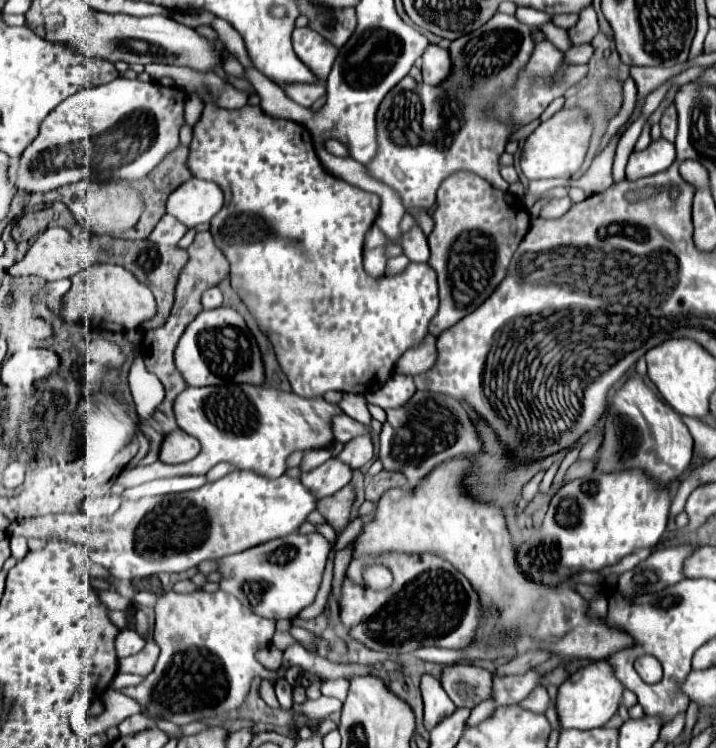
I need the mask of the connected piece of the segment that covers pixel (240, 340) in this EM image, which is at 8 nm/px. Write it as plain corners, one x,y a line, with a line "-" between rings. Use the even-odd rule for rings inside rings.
232,307
202,311
178,341
174,363
188,385
224,385
224,383
264,383
264,361
254,335
248,331
242,315

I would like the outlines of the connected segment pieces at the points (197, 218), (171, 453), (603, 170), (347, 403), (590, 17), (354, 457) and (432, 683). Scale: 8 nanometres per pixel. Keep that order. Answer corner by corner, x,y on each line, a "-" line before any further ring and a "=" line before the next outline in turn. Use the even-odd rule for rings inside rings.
192,177
168,197
166,211
186,227
196,227
200,223
210,223
222,205
224,193
216,183
=
182,429
172,431
160,449
162,463
186,463
200,453
200,443
196,437
184,433
=
612,137
612,141
608,143
608,147
592,161
590,169
586,171
586,175
582,175
576,181
576,187
584,189
586,195
594,195
600,191
606,191
614,181
612,181
612,159
614,159
614,149
616,149
616,137
=
344,393
344,397
342,397
342,401
338,403
338,407
340,407
348,417
360,421
362,425
370,425
370,421
372,421
372,417
370,417
370,413
368,413
368,409
366,409
366,399
364,399
364,395
=
590,5
590,7
586,7
586,9
580,11
580,21
578,21
576,27
568,29
568,35
570,35
572,45
582,45
582,43
590,43
596,33
598,33
596,11
=
356,437
344,445
344,451
338,455
340,461
346,461
352,469
360,469
372,457
372,441
370,437
=
432,675
422,677
422,699
424,699
424,727
430,731
440,719
452,715
456,711
456,705
452,705
450,697
442,689
440,681

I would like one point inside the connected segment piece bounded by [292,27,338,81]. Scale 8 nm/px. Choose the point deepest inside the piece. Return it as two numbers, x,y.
312,50

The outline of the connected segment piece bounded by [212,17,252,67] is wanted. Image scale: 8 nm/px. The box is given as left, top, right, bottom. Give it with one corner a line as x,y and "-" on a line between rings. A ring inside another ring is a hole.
214,19
212,21
212,29
218,33
218,37
224,41
226,49
244,65
244,67
252,67
252,61
248,57
248,51
246,51
246,45
244,45
244,39
234,31
234,27
230,27
230,23
226,23
224,19

